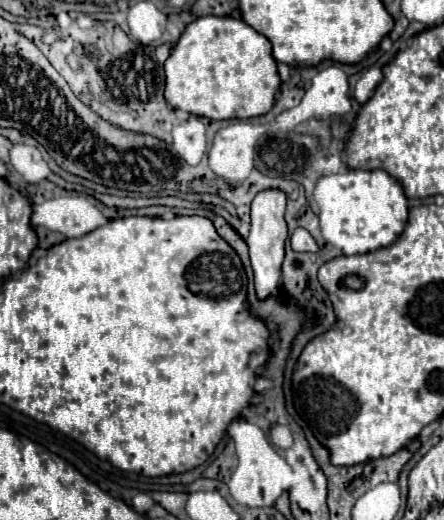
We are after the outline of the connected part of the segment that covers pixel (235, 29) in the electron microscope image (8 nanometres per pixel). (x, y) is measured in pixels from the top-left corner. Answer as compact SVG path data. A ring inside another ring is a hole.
M229 16L195 18L165 60L165 100L177 110L211 120L245 120L267 114L279 84L269 40L243 20Z

